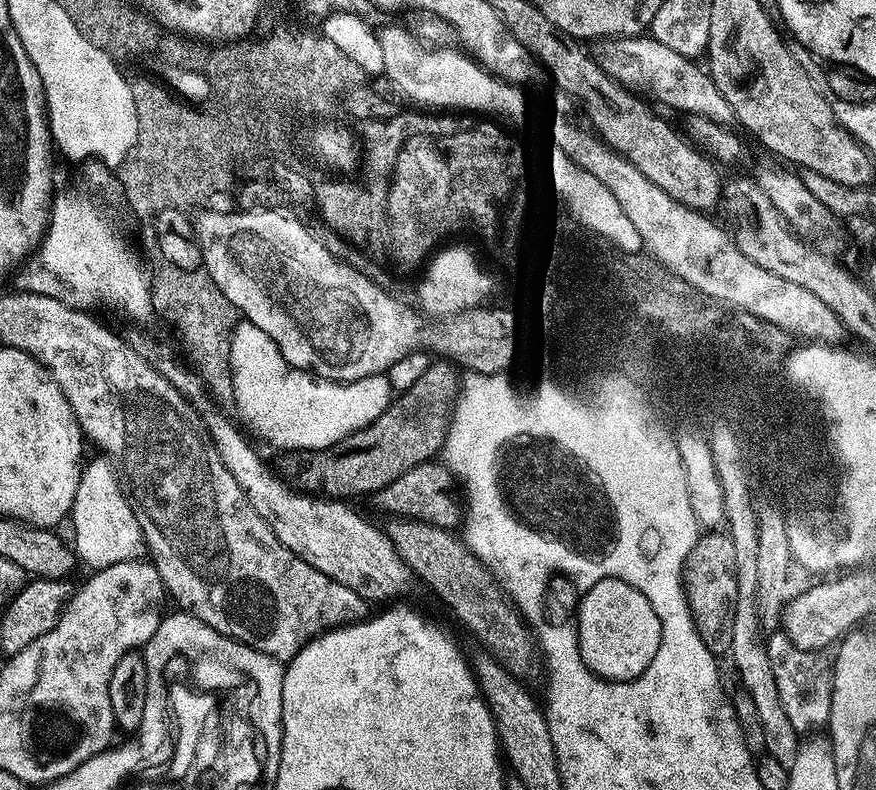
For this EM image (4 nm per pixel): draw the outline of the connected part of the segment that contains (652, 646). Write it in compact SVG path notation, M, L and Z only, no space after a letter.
M648 596L622 600L612 599L612 608L596 608L596 603L581 606L576 604L576 612L568 616L572 624L556 624L556 628L572 628L576 636L588 628L592 636L588 636L588 652L580 652L580 656L592 656L592 660L608 660L604 668L610 669L609 686L626 686L636 684L639 672L648 668L656 668L656 652L660 652L660 644L664 644L664 620L660 620L660 612L652 608L652 600Z

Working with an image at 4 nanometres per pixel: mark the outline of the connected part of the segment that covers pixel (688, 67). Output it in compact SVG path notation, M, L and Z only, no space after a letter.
M641 34L623 38L608 38L603 41L602 47L604 47L604 49L601 50L600 54L598 53L598 61L601 67L603 67L613 79L621 82L621 84L625 86L631 86L636 90L640 88L644 88L644 90L662 88L662 94L664 94L664 92L668 94L670 88L674 90L676 86L684 86L684 92L686 92L686 86L688 86L688 92L690 92L690 86L692 86L692 96L698 96L698 98L722 98L722 90L718 90L718 86L714 86L712 75L701 67L695 59L683 57L682 54L678 54L677 51L670 50L669 47L653 40L651 35Z

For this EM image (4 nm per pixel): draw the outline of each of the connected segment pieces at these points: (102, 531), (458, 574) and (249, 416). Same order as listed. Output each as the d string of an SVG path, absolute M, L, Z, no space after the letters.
M89 459L81 467L78 494L74 494L70 513L70 525L72 524L72 532L76 535L74 551L92 570L99 570L123 560L139 560L146 552L144 535L138 526L138 518L134 518L132 504L128 501L120 477L107 459L99 459Z
M392 516L388 520L386 526L383 525L382 530L409 571L415 577L416 575L421 576L436 591L437 598L476 635L477 642L492 655L489 657L495 663L501 664L511 676L515 676L521 682L527 682L531 676L536 676L539 672L541 675L542 653L532 629L528 627L528 621L520 613L519 608L508 599L508 593L500 587L500 583L492 575L491 570L470 551L467 543L449 529L430 526L420 519Z
M272 352L272 380L268 384L248 384L237 398L239 419L245 420L264 440L288 450L328 450L344 437L362 430L390 403L387 375L361 380L322 380L311 372L289 367L280 352Z

